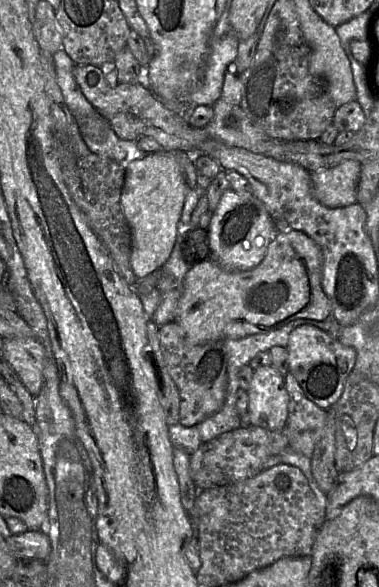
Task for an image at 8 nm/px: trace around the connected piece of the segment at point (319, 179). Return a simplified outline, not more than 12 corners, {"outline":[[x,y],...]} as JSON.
{"outline":[[348,160],[311,174],[324,206],[357,203],[361,164]]}

